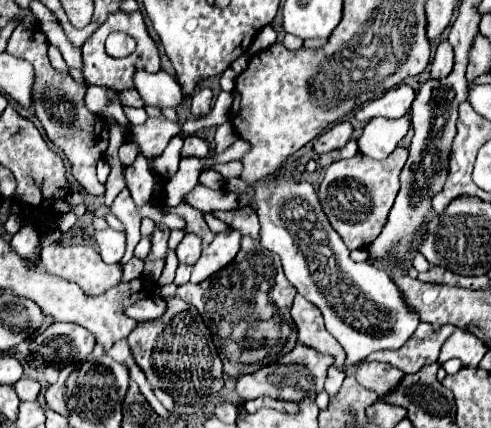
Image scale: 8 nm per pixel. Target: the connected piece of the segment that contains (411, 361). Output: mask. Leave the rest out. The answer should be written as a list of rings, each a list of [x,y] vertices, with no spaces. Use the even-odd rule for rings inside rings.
[[[420,323],[414,335],[396,351],[376,351],[366,361],[386,361],[390,365],[402,365],[404,373],[416,373],[424,365],[436,363],[442,343],[456,331],[456,327],[440,327],[438,333],[428,325]]]

